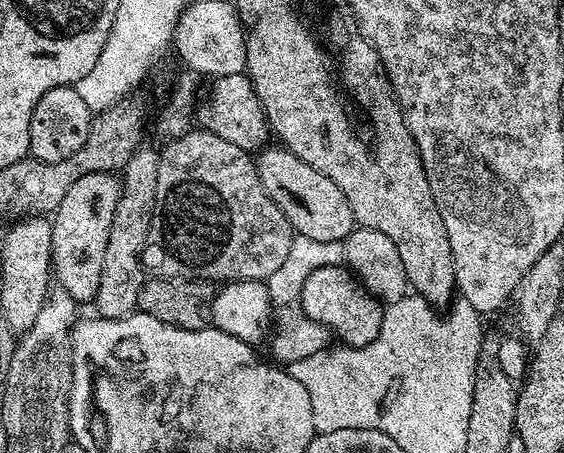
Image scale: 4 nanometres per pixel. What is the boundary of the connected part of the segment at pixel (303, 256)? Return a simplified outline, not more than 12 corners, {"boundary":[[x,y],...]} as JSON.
{"boundary":[[295,234],[265,280],[276,308],[269,358],[289,365],[332,332],[303,311],[316,269],[345,263],[345,242]]}

